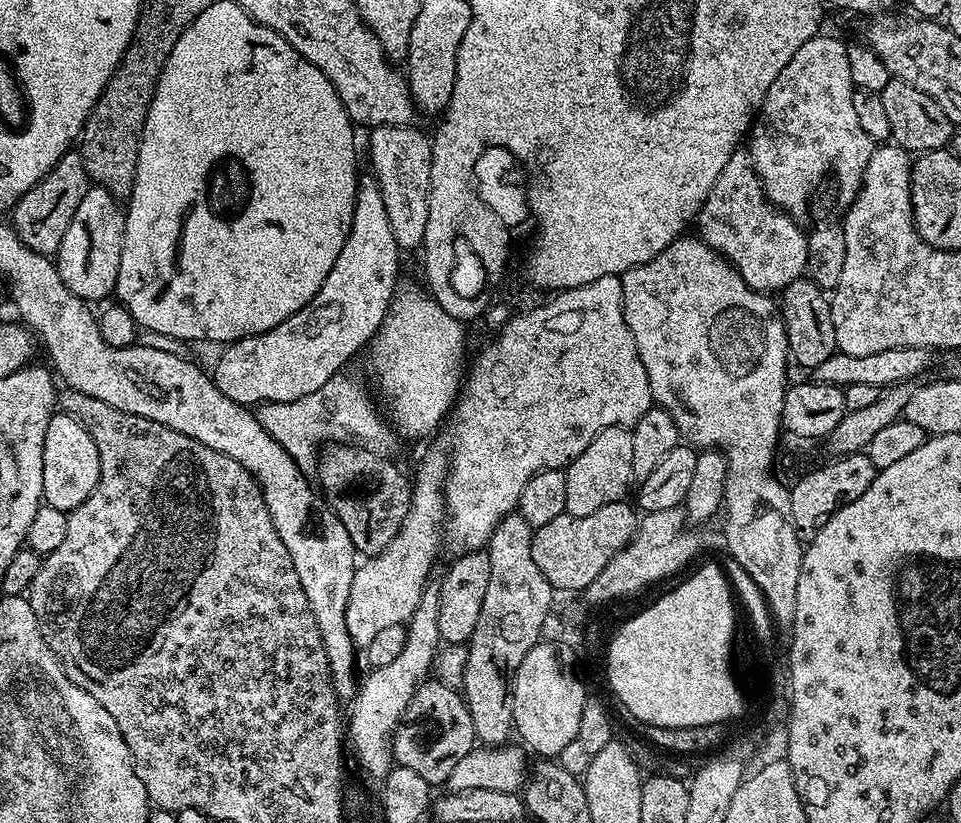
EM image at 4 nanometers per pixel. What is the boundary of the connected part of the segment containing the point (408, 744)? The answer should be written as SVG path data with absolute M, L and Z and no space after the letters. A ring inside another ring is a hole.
M429 678L416 687L412 701L404 711L404 718L396 725L396 733L392 736L392 759L397 765L409 767L420 774L431 786L443 785L450 778L450 770L461 758L466 758L477 743L474 722L468 713L463 695L453 685L444 684L441 680Z

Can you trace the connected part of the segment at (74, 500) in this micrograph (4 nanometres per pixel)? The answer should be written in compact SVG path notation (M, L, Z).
M67 414L53 415L46 426L46 438L42 446L43 503L67 514L76 508L96 489L100 477L100 452L94 446L94 438L77 420Z

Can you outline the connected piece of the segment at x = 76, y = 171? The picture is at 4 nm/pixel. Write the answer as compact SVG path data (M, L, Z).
M70 150L47 174L45 174L31 190L11 209L10 227L16 231L17 238L30 250L55 257L58 246L66 234L66 226L70 226L70 218L74 218L74 210L78 210L82 198L86 198L90 187L88 171L79 151Z

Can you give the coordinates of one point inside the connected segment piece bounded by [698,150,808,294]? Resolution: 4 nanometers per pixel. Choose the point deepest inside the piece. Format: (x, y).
(765, 245)

